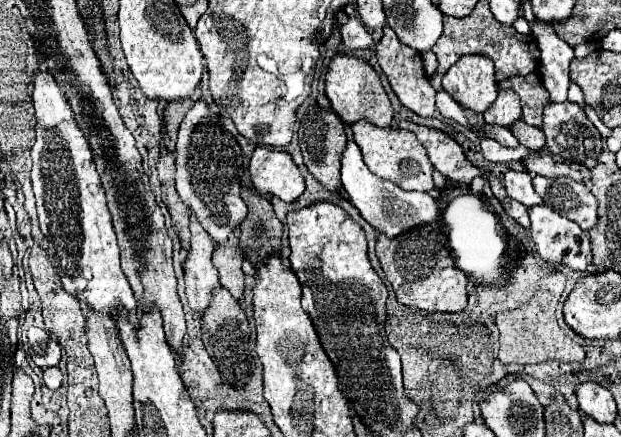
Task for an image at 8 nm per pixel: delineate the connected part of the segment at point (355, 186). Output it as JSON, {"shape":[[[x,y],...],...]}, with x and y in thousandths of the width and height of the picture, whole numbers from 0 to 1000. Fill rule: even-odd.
{"shape":[[[565,318],[559,327],[559,341],[556,341],[552,364],[549,364],[549,419],[552,419],[559,455],[578,478],[581,497],[604,529],[620,533],[626,547],[633,547],[643,533],[652,533],[659,524],[668,524],[671,515],[694,515],[694,510],[707,506],[707,497],[710,497],[707,465],[694,446],[671,442],[671,437],[662,437],[662,442],[646,437],[636,419],[601,405],[601,396],[585,373],[585,359],[581,359],[575,327]]]}

